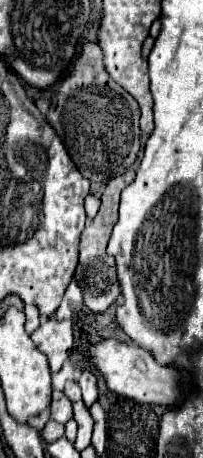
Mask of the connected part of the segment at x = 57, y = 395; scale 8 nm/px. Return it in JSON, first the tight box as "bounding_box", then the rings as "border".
{"bounding_box":[51,390,73,424],"border":[[[59,390],[53,392],[51,418],[55,422],[61,422],[61,424],[67,424],[73,418],[73,402],[69,402],[69,398],[65,398],[65,394]]]}

